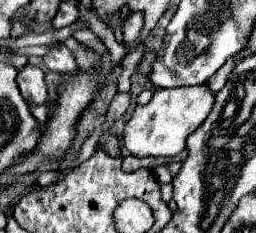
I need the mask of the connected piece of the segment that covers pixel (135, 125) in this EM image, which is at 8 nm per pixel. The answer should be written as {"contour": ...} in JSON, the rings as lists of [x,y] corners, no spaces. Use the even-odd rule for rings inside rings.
{"contour":[[[173,87],[157,89],[147,105],[137,105],[125,123],[123,145],[135,157],[175,157],[185,149],[187,137],[207,119],[215,95],[205,87]]]}

